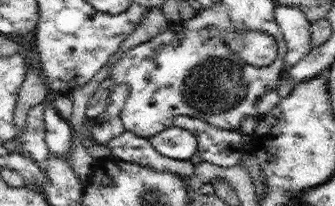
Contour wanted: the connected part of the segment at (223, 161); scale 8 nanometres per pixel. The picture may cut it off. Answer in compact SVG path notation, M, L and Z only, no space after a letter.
M190 116L176 117L172 125L184 128L196 135L196 140L198 140L196 154L204 161L220 167L228 168L240 164L243 155L248 152L248 145L242 142L240 131L218 128Z

